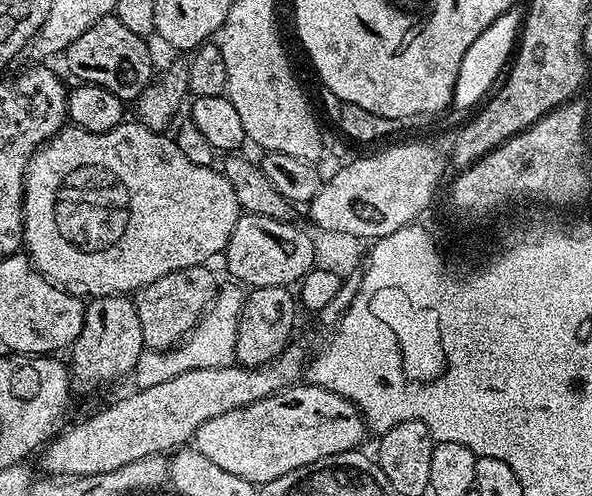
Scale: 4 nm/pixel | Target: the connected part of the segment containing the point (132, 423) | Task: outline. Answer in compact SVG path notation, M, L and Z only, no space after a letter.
M288 343L279 355L260 369L246 369L238 363L205 367L201 371L173 375L173 379L165 379L165 383L153 387L131 391L128 397L105 406L100 413L77 422L72 429L64 428L42 450L42 472L53 477L99 475L154 453L166 454L186 446L201 423L209 423L209 419L217 419L217 415L225 415L225 411L257 403L296 384L304 376L309 353L295 344Z

